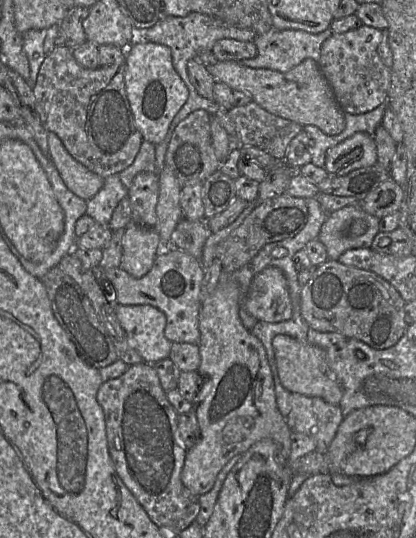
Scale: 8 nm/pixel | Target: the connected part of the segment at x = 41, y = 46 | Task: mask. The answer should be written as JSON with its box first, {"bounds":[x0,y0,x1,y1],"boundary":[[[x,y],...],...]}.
{"bounds":[23,24,59,88],"boundary":[[[54,24],[45,29],[31,29],[23,34],[23,49],[30,67],[30,78],[27,82],[31,88],[37,80],[40,67],[45,58],[56,47],[55,39],[58,31],[59,25]]]}

